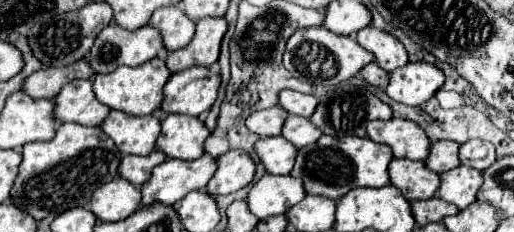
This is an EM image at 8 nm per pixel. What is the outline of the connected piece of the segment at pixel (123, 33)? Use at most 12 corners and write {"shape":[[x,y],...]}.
{"shape":[[112,22],[94,40],[86,62],[96,74],[116,66],[165,61],[160,32],[130,32]]}

